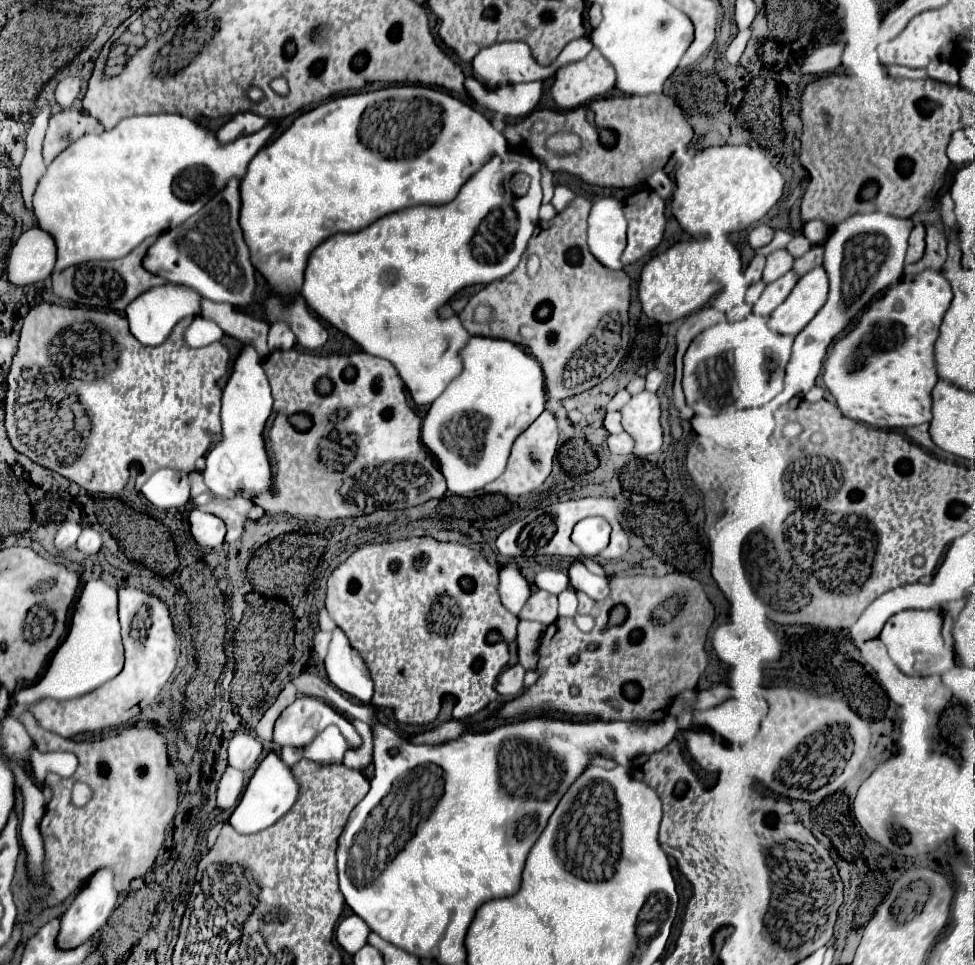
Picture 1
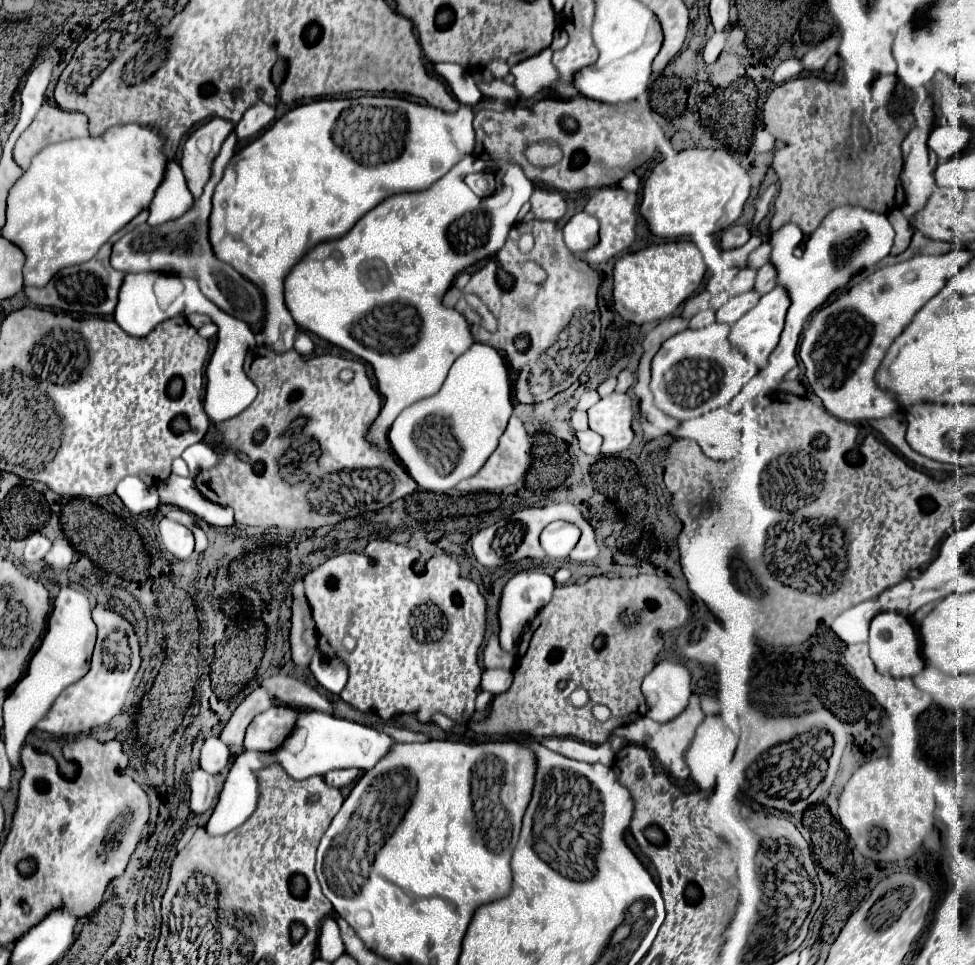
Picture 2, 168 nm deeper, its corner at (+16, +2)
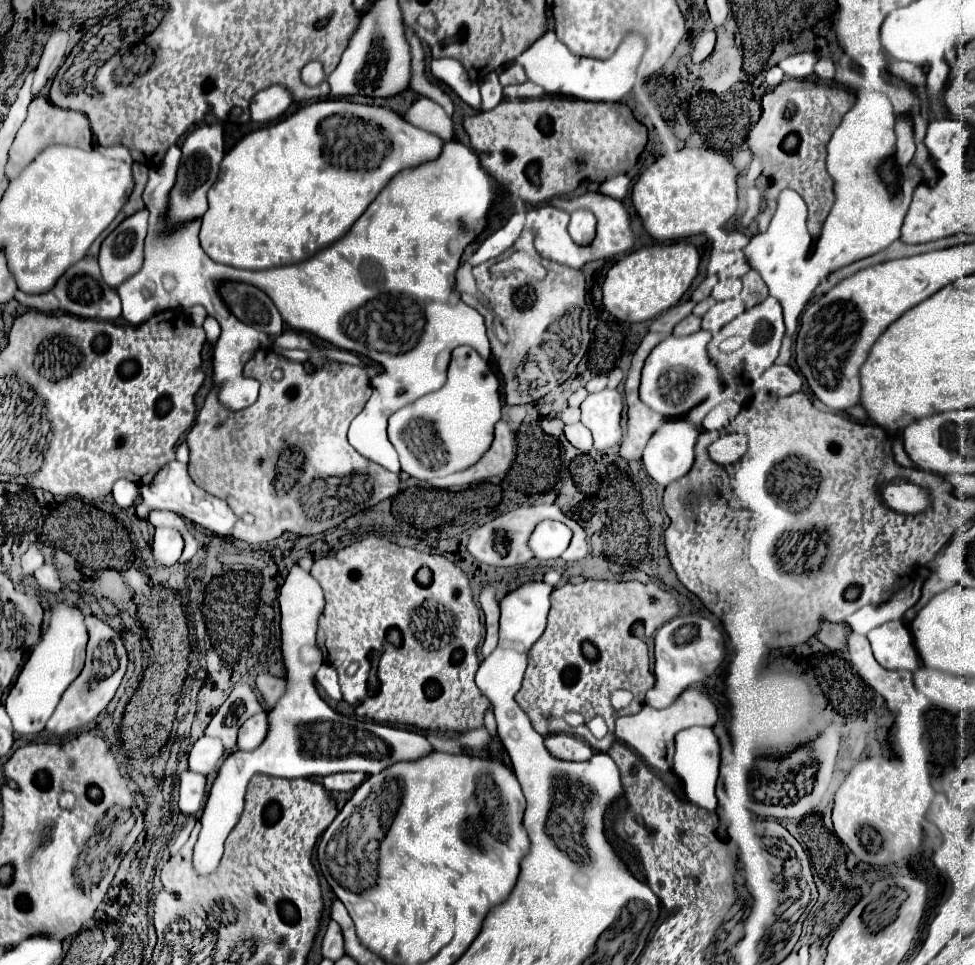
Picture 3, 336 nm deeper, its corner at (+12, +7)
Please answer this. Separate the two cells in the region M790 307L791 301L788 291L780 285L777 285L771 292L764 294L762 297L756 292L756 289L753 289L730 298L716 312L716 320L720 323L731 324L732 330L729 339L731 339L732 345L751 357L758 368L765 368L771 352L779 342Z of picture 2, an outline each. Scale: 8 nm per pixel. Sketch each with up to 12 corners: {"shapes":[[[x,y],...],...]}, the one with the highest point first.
{"shapes":[[[777,285],[734,322],[732,345],[767,367],[791,301]],[[756,289],[730,298],[716,320],[734,325],[752,310],[760,294]]]}

